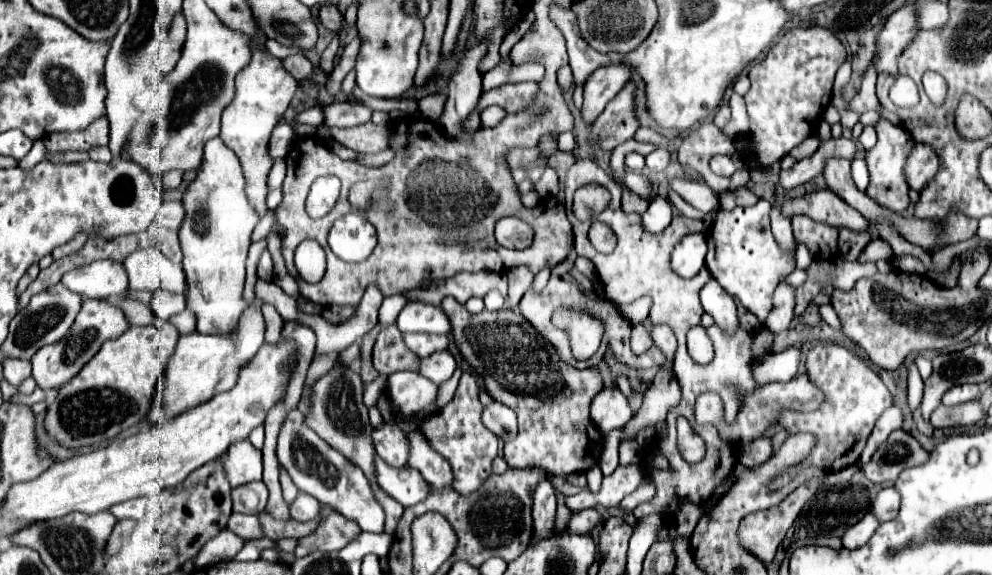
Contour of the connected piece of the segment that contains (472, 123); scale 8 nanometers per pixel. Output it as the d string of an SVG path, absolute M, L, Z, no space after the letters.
M518 82L518 84L504 84L504 86L498 86L498 88L492 88L492 90L482 94L480 104L474 110L472 118L466 122L466 126L468 126L468 130L470 128L476 130L478 128L478 114L490 104L498 104L500 108L506 108L508 114L522 112L534 102L536 94L538 94L536 82Z

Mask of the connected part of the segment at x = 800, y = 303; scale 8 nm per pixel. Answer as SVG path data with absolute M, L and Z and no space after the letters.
M840 258L814 260L808 266L808 280L796 292L794 318L800 318L804 314L808 304L814 300L814 296L826 284L832 284L834 288L850 290L860 278L872 276L874 272L876 272L876 266L872 262L860 264L860 262L846 262L846 260L840 260Z

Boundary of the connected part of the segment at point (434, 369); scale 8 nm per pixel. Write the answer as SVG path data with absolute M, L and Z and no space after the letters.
M442 350L442 352L434 352L432 356L422 358L420 362L420 372L422 376L430 378L436 386L440 386L442 382L446 382L456 370L456 360L450 352Z

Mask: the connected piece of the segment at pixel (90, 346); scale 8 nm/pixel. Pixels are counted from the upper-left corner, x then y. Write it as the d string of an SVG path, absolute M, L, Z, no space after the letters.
M84 298L80 314L76 316L68 334L60 342L56 342L52 346L44 346L42 350L36 352L36 356L32 356L32 360L30 360L32 362L32 376L34 376L36 384L40 388L64 386L80 372L80 368L84 368L90 362L90 358L100 350L104 340L118 338L126 328L128 328L128 322L124 318L124 312L118 306L114 306L106 300Z

